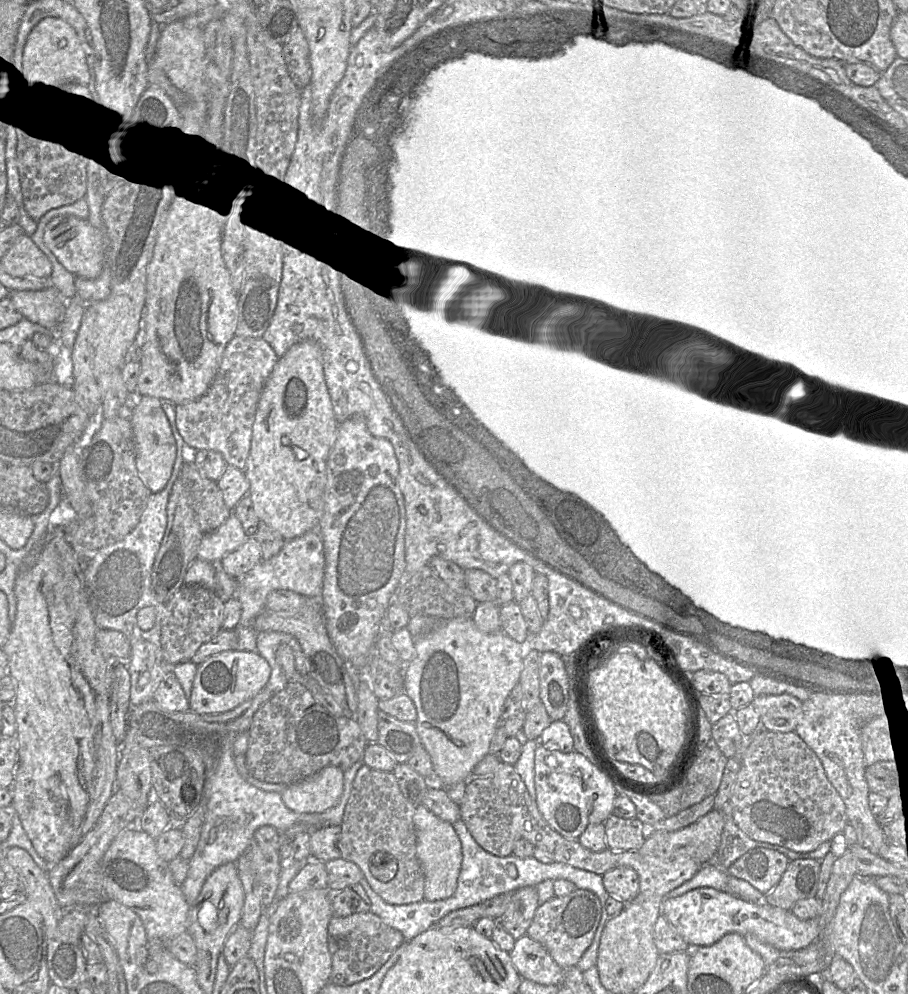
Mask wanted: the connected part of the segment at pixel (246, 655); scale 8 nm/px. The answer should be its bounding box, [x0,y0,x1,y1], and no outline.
[189,650,271,714]

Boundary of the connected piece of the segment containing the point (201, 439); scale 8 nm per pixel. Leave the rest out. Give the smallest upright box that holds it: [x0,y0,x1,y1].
[176,336,278,471]

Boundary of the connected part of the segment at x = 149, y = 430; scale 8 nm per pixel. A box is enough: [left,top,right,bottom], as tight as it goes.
[130,396,176,493]

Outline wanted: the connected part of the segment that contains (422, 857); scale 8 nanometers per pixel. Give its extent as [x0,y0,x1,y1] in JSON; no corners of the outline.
[413,805,462,900]

